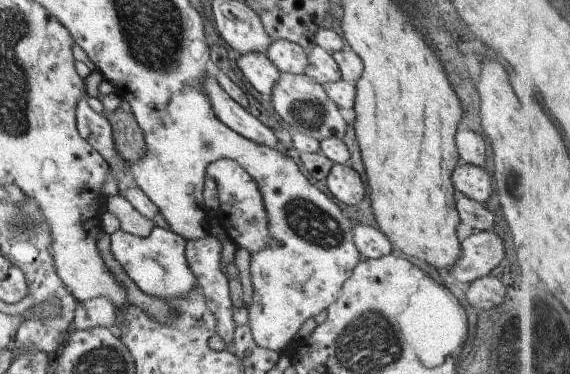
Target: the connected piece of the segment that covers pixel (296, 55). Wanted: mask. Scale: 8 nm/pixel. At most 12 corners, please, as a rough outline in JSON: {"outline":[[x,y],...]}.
{"outline":[[286,39],[266,55],[281,73],[304,74],[308,55]]}

